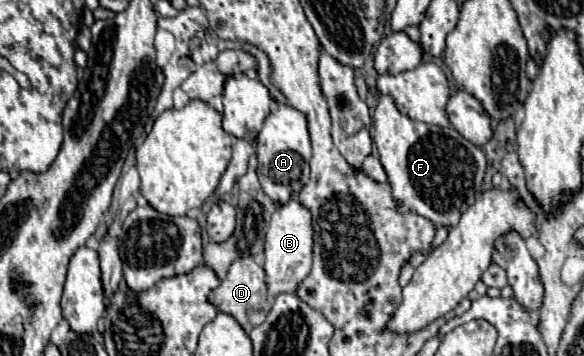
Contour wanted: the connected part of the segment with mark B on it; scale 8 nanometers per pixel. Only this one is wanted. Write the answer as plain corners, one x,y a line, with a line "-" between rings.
287,201
281,205
269,223
265,233
265,283
267,297
273,301
279,293
295,293
299,283
309,275
313,259
313,227
311,213
297,201

